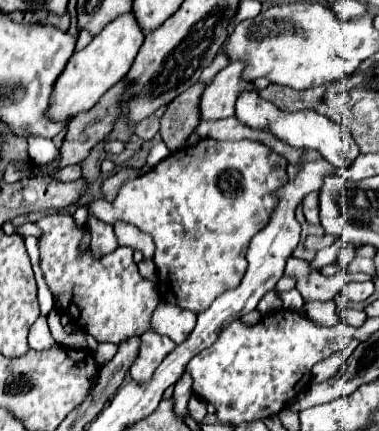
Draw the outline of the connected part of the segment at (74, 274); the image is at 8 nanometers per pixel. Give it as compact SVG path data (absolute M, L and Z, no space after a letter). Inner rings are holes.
M71 213L43 215L35 225L41 229L37 237L39 267L59 313L73 317L99 343L121 343L149 329L149 319L161 299L155 281L139 275L131 247L117 247L113 253L95 259L91 247L81 249L79 243L81 235L85 235L85 225L79 227Z

